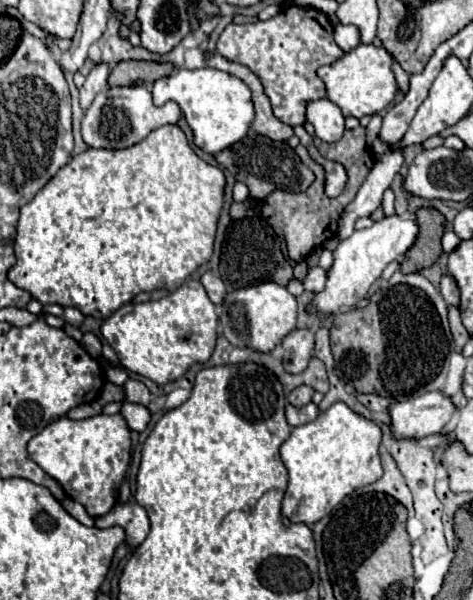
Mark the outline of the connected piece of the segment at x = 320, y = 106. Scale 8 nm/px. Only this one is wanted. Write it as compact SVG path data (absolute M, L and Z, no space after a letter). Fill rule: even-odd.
M317 99L307 105L307 121L315 127L315 135L321 141L335 141L343 133L343 117L337 119L339 111L329 99Z

